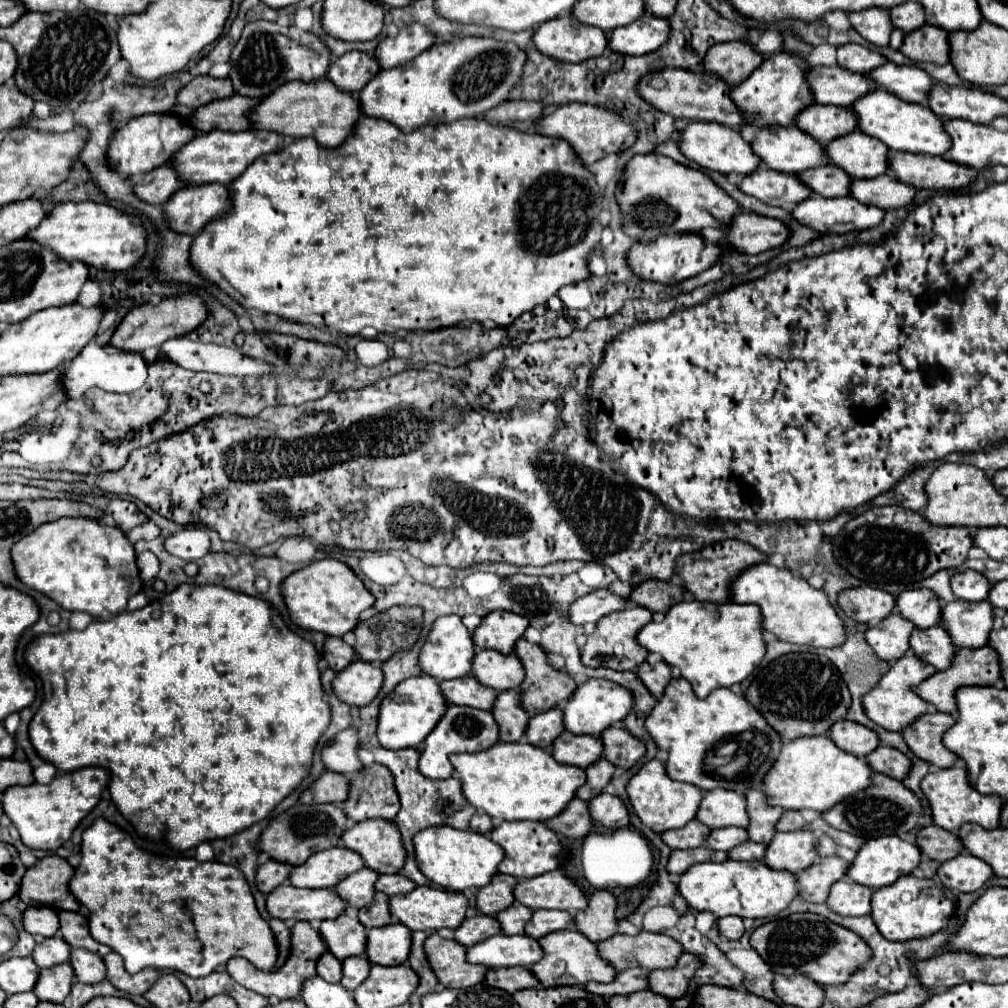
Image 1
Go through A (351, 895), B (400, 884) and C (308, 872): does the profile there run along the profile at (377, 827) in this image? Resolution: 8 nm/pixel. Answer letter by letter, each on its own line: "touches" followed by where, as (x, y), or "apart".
A: touches (371, 869)
B: touches (388, 873)
C: touches (354, 852)

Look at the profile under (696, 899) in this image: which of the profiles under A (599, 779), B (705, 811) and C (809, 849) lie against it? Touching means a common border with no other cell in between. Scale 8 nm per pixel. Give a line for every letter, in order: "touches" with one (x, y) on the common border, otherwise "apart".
A: apart
B: apart
C: touches (776, 869)

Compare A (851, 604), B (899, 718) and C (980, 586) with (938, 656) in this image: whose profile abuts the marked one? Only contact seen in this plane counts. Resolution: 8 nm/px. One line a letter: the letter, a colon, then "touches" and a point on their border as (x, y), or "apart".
A: apart
B: touches (921, 660)
C: apart

